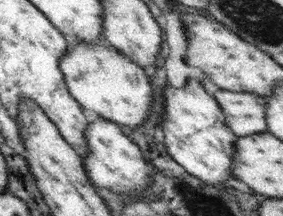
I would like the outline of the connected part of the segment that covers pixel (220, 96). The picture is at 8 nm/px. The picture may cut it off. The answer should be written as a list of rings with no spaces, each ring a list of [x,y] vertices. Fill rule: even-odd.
[[[219,89],[213,94],[226,117],[227,126],[236,137],[267,131],[266,99],[254,93],[238,93]]]

